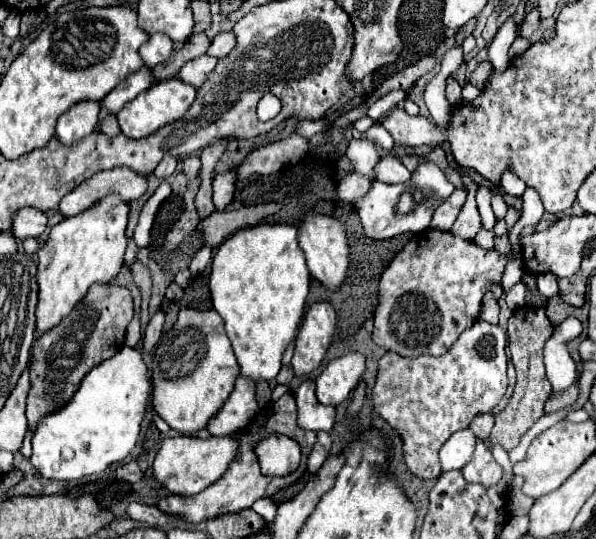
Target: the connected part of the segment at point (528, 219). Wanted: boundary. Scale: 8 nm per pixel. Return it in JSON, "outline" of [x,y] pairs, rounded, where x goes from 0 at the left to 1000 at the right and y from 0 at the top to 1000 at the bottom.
{"outline":[[[884,347],[874,369],[874,404],[871,404],[871,412],[867,412],[867,416],[857,423],[857,430],[854,430],[854,445],[857,445],[857,460],[861,460],[861,464],[864,464],[864,456],[874,456],[874,453],[871,453],[871,430],[874,430],[881,419],[898,419],[898,416],[908,408],[911,393],[914,393],[911,375],[908,375],[908,367],[904,367],[904,360],[898,351]]]}

